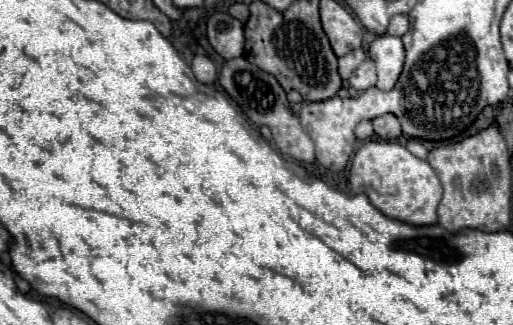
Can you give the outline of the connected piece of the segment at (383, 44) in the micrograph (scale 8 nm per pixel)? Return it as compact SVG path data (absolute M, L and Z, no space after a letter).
M389 34L377 36L369 46L369 56L373 58L373 62L377 58L377 88L389 92L397 84L405 62L401 38Z

